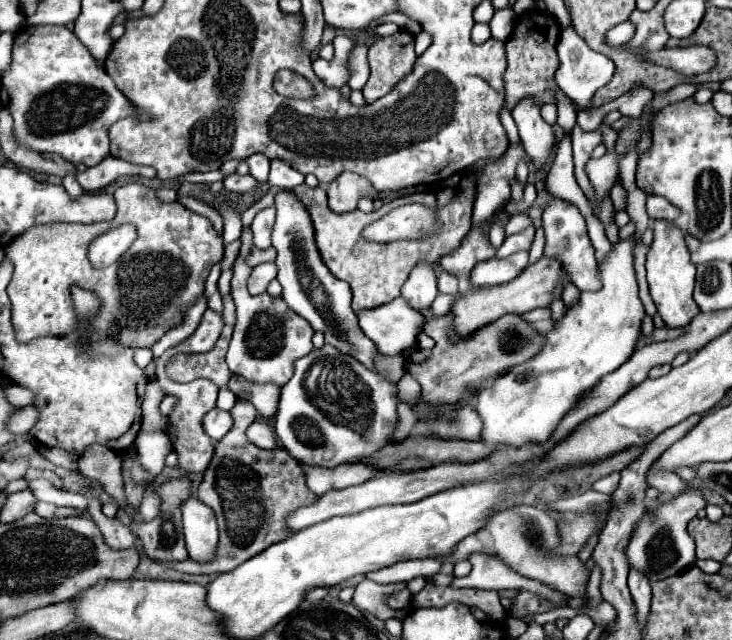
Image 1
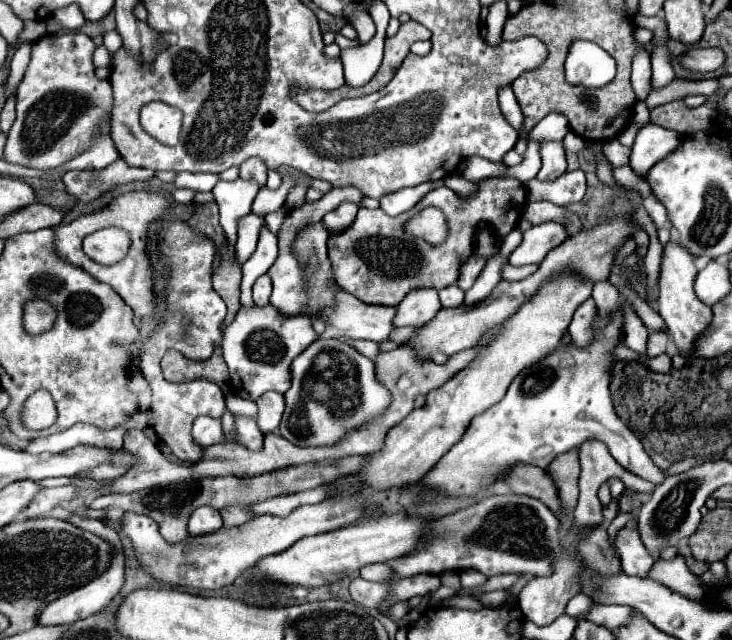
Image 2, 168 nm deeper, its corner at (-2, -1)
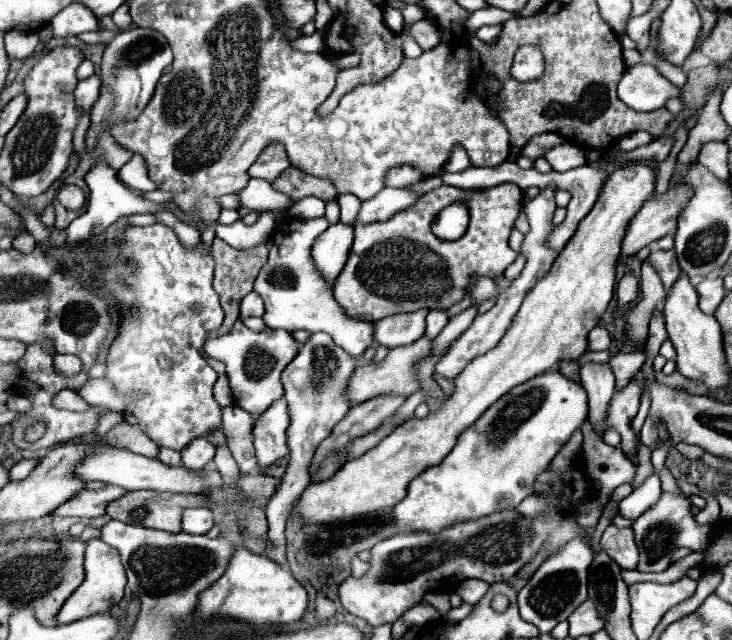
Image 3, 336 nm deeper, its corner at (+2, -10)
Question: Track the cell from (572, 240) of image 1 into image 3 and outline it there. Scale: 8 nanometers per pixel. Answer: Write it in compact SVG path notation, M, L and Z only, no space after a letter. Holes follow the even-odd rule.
M597 325L587 337L587 351L605 351L611 345L611 337L605 327Z

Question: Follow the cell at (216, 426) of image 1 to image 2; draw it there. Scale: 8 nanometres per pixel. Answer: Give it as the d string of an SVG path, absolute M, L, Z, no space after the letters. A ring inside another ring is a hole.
M199 416L193 422L193 438L197 444L201 446L213 446L213 444L221 444L223 442L223 428L221 428L221 420L211 418L211 416Z

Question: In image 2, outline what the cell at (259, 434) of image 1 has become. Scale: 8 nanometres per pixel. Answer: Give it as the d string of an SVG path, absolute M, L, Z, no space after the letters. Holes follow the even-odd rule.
M235 416L235 426L237 426L237 434L239 434L239 444L247 446L249 450L261 450L263 448L263 434L257 428L255 420Z

